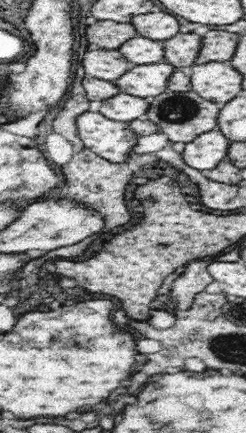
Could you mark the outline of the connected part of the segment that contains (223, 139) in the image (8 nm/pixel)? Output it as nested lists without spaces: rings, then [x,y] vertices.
[[[213,129],[186,142],[182,157],[191,168],[211,170],[219,162],[226,160],[229,145],[230,140],[219,129]]]

